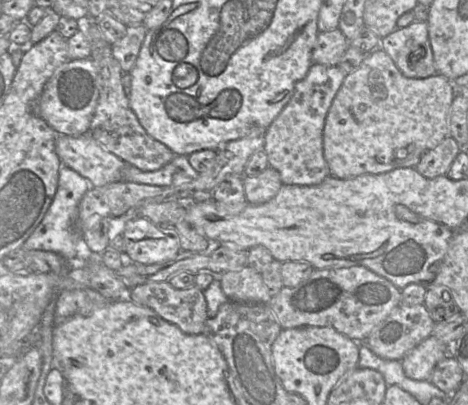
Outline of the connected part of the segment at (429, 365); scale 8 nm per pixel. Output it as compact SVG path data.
M431 335L401 360L405 375L413 380L429 380L436 364L449 355L449 346Z

